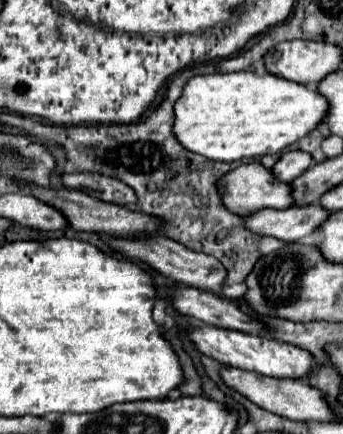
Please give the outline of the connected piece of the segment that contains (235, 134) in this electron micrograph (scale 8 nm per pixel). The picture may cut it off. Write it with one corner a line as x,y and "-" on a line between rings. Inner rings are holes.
239,71
239,73
197,75
191,77
189,83
185,83
183,95
175,103
173,133
187,151
203,155
213,161
231,163
245,157
281,153
301,137
309,135
313,129
317,129
325,111
327,111
327,101
317,93
317,89
281,79
271,73
257,75
251,71

